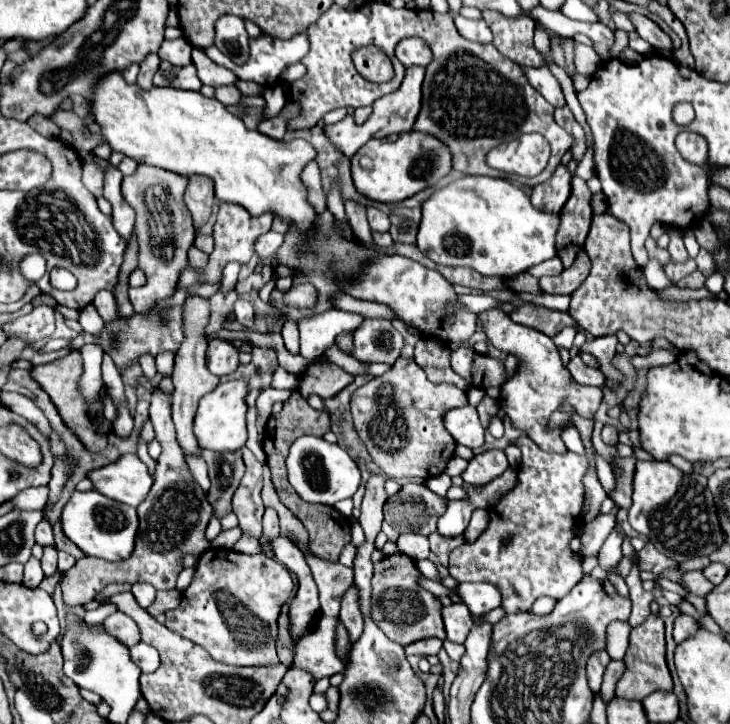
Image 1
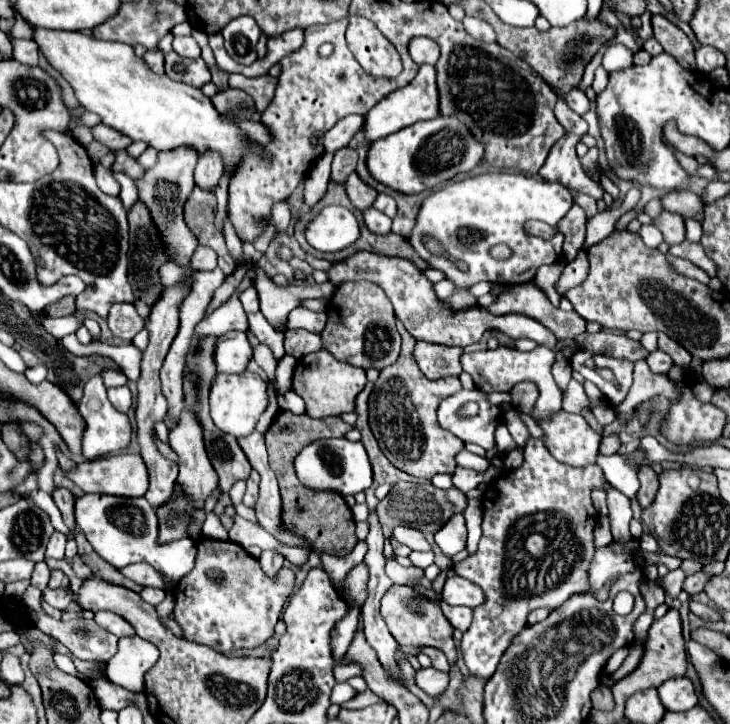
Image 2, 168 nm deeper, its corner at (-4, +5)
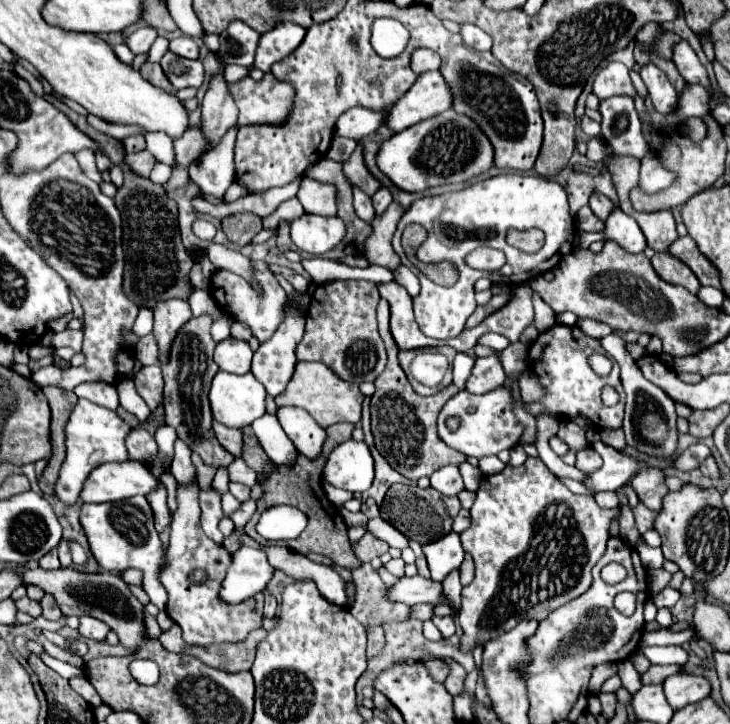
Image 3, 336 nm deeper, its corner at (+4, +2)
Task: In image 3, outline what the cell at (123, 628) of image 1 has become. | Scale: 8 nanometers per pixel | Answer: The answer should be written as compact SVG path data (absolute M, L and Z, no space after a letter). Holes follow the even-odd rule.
M84 615L84 617L80 617L80 629L78 629L78 631L80 631L80 635L86 637L86 639L104 641L106 635L108 635L108 631L110 631L110 627L108 627L104 621L96 619L96 617Z

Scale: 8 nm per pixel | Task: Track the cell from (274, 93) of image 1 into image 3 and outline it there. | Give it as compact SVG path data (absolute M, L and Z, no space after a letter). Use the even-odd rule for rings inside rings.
M238 126L228 129L220 145L208 153L208 157L202 157L198 163L194 161L190 165L190 179L200 185L200 189L216 199L220 199L226 189L232 185L232 153L234 153L234 139L238 132Z

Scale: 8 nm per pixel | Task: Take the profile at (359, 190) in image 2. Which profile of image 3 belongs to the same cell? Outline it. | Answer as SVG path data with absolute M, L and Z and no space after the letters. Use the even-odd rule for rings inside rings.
M356 147L356 151L350 155L350 159L342 165L342 171L344 171L346 179L350 181L350 185L358 187L368 197L372 197L380 189L380 183L364 167L364 159L362 159L362 149L360 147Z

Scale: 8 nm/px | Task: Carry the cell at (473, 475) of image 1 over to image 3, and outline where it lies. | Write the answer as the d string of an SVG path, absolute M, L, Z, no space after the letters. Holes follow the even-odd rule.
M448 465L448 467L442 467L438 469L432 477L432 487L436 491L440 491L442 495L458 495L460 491L464 491L464 483L462 483L462 477L460 477L460 471L456 465Z

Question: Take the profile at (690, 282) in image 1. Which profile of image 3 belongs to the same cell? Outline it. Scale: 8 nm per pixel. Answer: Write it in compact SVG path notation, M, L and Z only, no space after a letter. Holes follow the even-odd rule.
M662 251L652 257L652 265L654 265L656 273L660 273L660 277L664 277L664 281L672 281L674 285L684 285L690 293L698 293L700 281L692 273L692 269L688 269L688 265L684 265L680 259Z

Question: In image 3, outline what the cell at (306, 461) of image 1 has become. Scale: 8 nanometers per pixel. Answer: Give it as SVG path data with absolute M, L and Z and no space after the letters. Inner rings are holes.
M350 439L332 449L322 475L324 481L334 487L352 493L364 493L372 485L374 461L362 441Z

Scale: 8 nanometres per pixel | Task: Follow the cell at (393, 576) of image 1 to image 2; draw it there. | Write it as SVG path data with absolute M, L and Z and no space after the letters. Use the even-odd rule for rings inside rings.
M394 584L386 596L382 598L382 616L392 632L392 636L396 638L396 642L406 648L424 648L424 646L432 646L432 648L438 648L446 654L450 666L456 664L456 658L458 658L458 652L456 652L456 646L454 646L454 640L452 640L452 626L450 622L444 618L442 610L440 610L440 604L436 600L426 600L422 598L418 592L414 592L410 586L398 586Z

